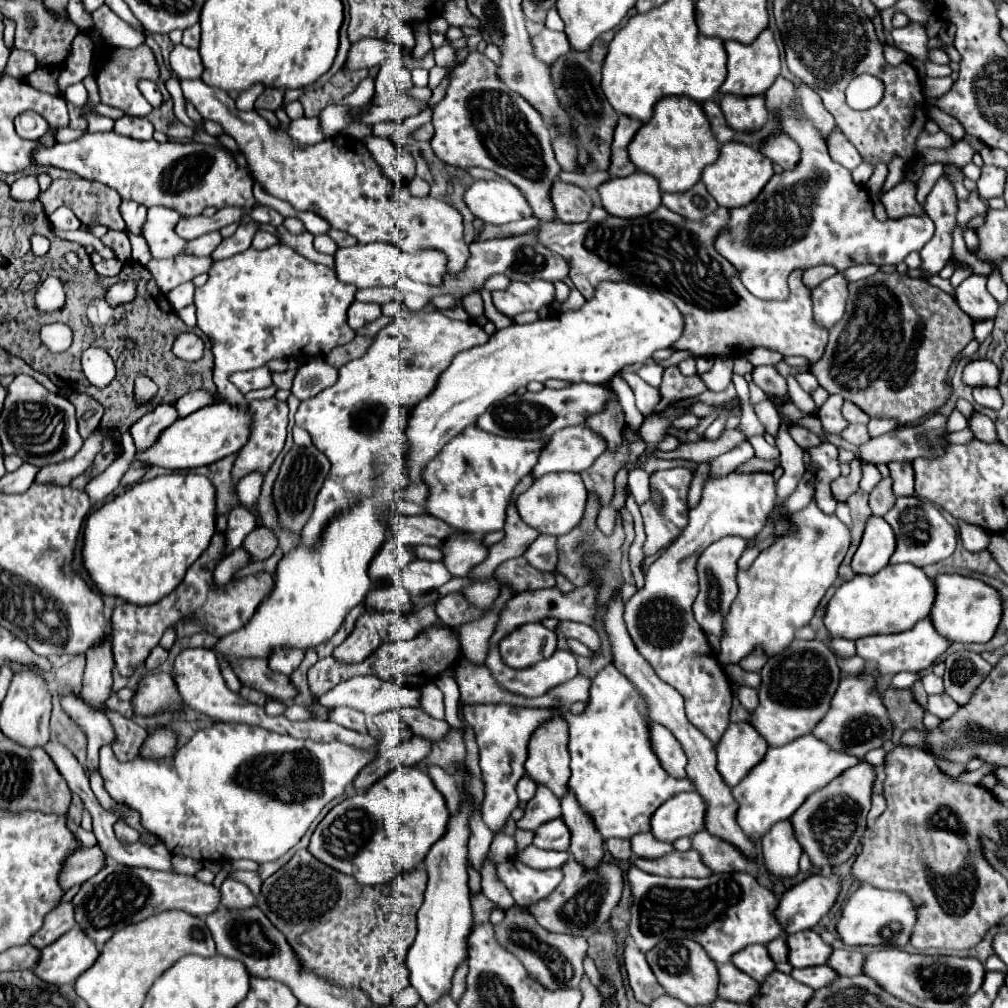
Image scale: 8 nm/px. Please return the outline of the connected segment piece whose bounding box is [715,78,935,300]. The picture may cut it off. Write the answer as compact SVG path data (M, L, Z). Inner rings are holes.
M777 78L763 96L767 110L781 114L785 122L783 130L799 144L801 162L795 170L775 174L761 190L757 200L747 206L733 208L727 230L723 230L715 242L719 254L737 268L739 280L753 296L763 300L785 300L785 296L789 296L787 278L793 270L829 264L843 272L855 264L899 264L911 252L919 252L931 240L935 226L927 214L887 222L879 222L873 216L873 204L867 190L853 182L847 168L831 160L827 144L811 120L799 120L799 116L789 108L793 98L797 98L795 86L789 80ZM811 182L815 182L815 194L807 194L807 198L799 198L799 204L791 204L795 194L789 192L793 192L797 186L813 186ZM769 200L775 200L781 214L765 214Z

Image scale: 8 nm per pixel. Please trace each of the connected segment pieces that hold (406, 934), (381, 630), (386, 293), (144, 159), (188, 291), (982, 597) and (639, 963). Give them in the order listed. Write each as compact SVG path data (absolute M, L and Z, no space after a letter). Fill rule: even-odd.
M303 848L303 850L297 850L295 856L293 856L283 868L279 868L273 876L269 876L269 878L263 882L263 888L261 888L257 906L259 906L259 908L265 912L265 916L275 924L275 928L281 930L281 932L287 936L289 944L293 946L293 950L297 952L297 956L301 958L301 962L303 962L307 968L311 968L311 970L313 970L315 974L319 974L319 976L325 976L325 978L333 980L333 982L339 984L339 986L345 986L345 988L349 988L349 986L359 986L359 988L363 988L363 990L369 994L369 998L371 998L375 1004L387 1006L387 1004L391 1004L393 992L403 990L403 988L409 986L409 968L405 968L405 952L409 952L409 944L413 944L415 934L417 934L417 908L421 908L423 892L425 892L425 866L423 866L423 864L419 864L413 872L409 872L409 874L405 874L405 876L397 876L395 880L391 880L389 888L387 888L387 884L381 884L381 886L361 886L361 884L357 884L357 880L353 880L353 876L345 876L345 874L337 872L335 868L329 868L329 866L323 864L321 860L313 858L311 852L307 852L307 848Z
M435 602L427 604L425 610L417 610L411 616L403 616L399 612L377 612L377 610L367 610L355 624L355 630L351 636L333 650L333 658L341 664L359 664L363 662L369 654L373 654L381 644L385 642L397 642L397 640L413 640L421 632L425 632L431 626L437 626L437 614L435 614Z
M369 288L369 290L357 290L355 300L359 302L375 302L385 304L389 300L399 300L399 292L395 288Z
M115 132L83 134L69 144L37 146L31 154L35 166L53 166L79 174L85 180L103 182L117 190L121 198L139 204L165 206L177 210L181 216L199 216L207 206L253 206L253 182L249 174L239 168L233 156L221 148L197 142L139 142L123 138Z
M183 282L177 288L173 288L167 298L169 298L169 302L173 304L175 310L181 310L183 306L187 306L187 304L193 302L193 294L195 294L193 282Z
M941 574L935 578L935 588L937 598L931 610L931 620L935 628L941 632L941 636L949 638L951 642L963 642L963 644L965 642L985 644L993 638L1003 616L1003 600L993 586L977 578L967 578L959 574Z
M627 944L625 952L623 952L623 966L627 970L627 978L629 978L629 986L635 992L635 998L643 1004L649 1004L651 1000L659 998L665 994L665 990L657 984L645 954L641 950L637 950L635 946Z

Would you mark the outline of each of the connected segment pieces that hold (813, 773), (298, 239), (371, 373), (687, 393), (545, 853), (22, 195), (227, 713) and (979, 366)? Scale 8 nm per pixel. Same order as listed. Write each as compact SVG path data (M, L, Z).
M813 734L801 736L781 748L769 748L763 762L757 764L737 786L732 794L739 800L741 808L737 812L737 820L749 838L763 836L769 832L777 820L791 818L793 812L809 798L813 792L821 790L829 780L837 778L849 766L855 766L859 760L845 752L837 752L829 748L823 740L817 740Z
M283 225L277 228L277 232L280 236L281 242L291 246L299 254L305 256L305 258L311 260L312 262L323 264L334 269L334 257L317 252L313 248L314 236L309 232L293 235L289 233Z
M401 310L391 324L379 330L361 358L339 368L339 378L331 388L301 402L295 424L309 432L313 444L331 462L331 472L317 494L315 510L301 530L301 546L317 548L323 528L339 512L357 504L361 496L371 496L387 482L393 486L395 480L383 474L383 466L387 454L405 458L399 450L409 448L405 430L411 410L433 392L441 372L445 372L455 354L481 346L487 340L489 336L477 322L451 320L437 310Z
M669 366L663 372L663 382L661 382L661 388L659 388L661 404L657 404L657 408L653 408L653 414L663 412L669 404L673 404L677 400L695 398L705 390L707 388L697 374L695 376L683 376L677 366Z
M535 846L525 848L517 858L523 860L523 864L539 870L547 868L561 868L569 860L569 852L553 852L553 850L539 850Z
M19 176L17 182L11 186L11 196L13 200L23 200L23 202L33 202L39 196L39 184L35 176Z
M185 648L177 658L175 658L175 664L173 664L173 674L175 674L175 682L179 686L179 692L185 700L187 706L195 708L197 712L203 712L211 718L217 718L217 720L223 720L223 722L243 722L243 724L249 724L249 726L259 726L259 728L265 728L265 730L273 730L277 734L289 734L293 738L311 738L311 740L317 740L317 742L331 742L331 740L339 740L339 742L345 742L345 744L353 744L357 748L369 748L373 750L375 748L375 740L369 738L369 736L363 736L363 734L357 734L357 732L351 732L347 728L341 728L337 724L331 724L331 722L319 722L319 720L299 720L299 722L291 722L283 716L267 716L263 706L255 706L247 700L243 700L239 694L231 692L219 672L219 666L217 666L217 658L211 650L205 650L205 648Z
M971 360L963 370L963 382L969 386L999 386L1001 372L991 360Z

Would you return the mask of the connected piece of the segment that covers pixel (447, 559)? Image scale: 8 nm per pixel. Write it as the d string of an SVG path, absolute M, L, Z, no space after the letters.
M469 426L423 468L421 478L429 489L423 508L433 518L453 528L453 534L439 546L443 562L453 576L467 578L469 572L487 558L489 550L483 546L485 534L503 530L513 488L533 470L541 448L545 448L548 441L548 437L526 440L495 436L477 426Z

